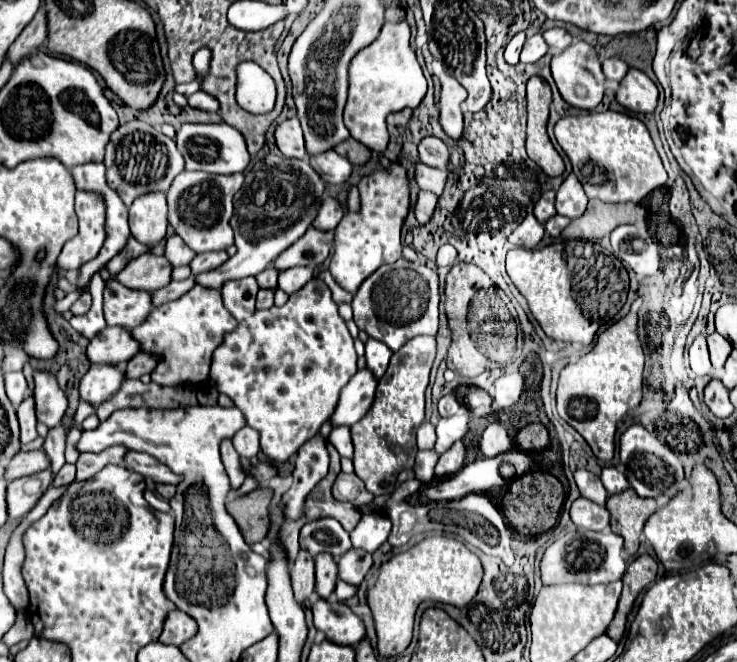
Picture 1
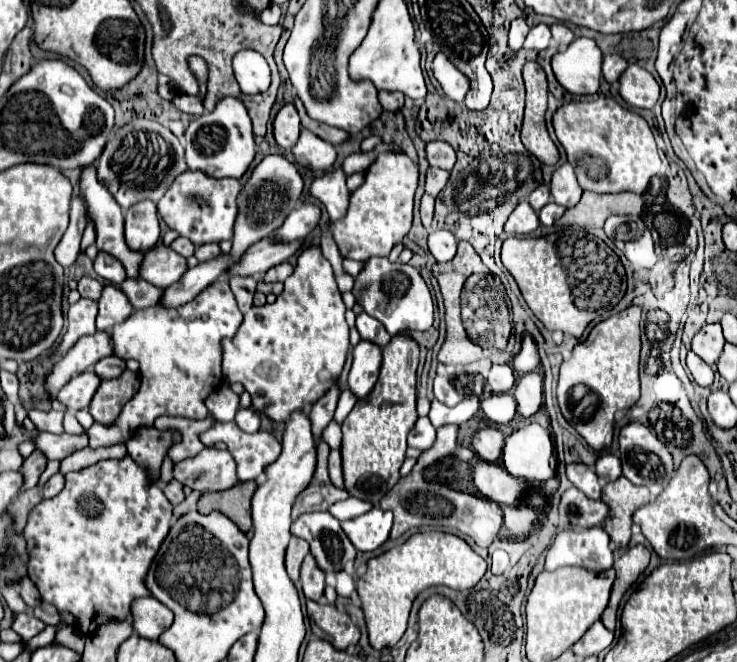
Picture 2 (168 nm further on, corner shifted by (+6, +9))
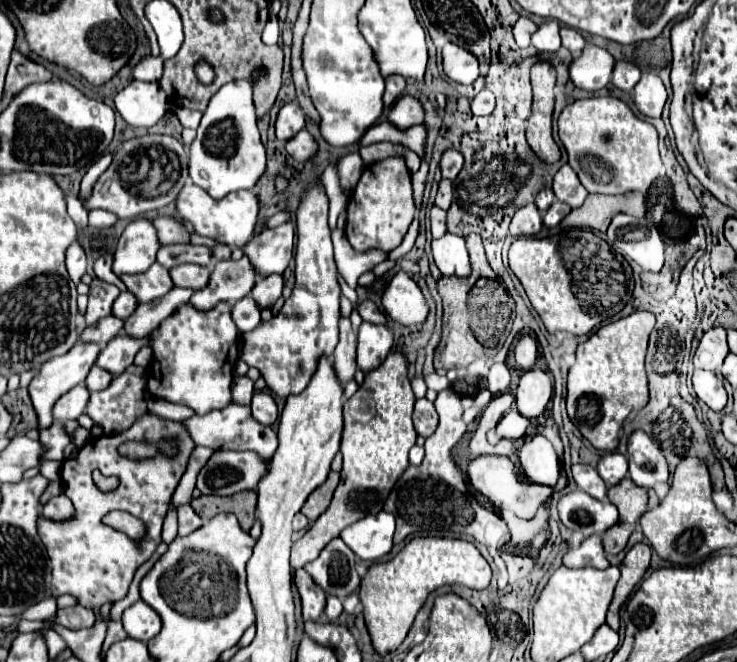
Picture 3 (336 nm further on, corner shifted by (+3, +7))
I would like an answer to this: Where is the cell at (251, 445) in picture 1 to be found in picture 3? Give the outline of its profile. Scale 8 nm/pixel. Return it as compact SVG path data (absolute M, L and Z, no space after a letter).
M254 393L252 397L252 417L260 425L272 425L278 419L278 407L270 393Z

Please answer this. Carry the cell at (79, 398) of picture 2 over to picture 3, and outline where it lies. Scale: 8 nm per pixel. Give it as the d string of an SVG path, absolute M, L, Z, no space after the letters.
M76 385L74 389L70 389L68 393L64 393L56 405L54 405L54 417L58 421L70 421L70 419L78 419L86 407L88 407L88 399L90 393L86 389L86 385Z

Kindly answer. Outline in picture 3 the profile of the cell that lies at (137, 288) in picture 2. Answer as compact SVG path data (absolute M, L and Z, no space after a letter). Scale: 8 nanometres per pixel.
M124 291L124 293L120 293L120 297L114 301L112 315L114 315L114 317L128 319L128 317L134 313L134 309L136 309L136 307L138 307L138 299L134 297L134 293Z

